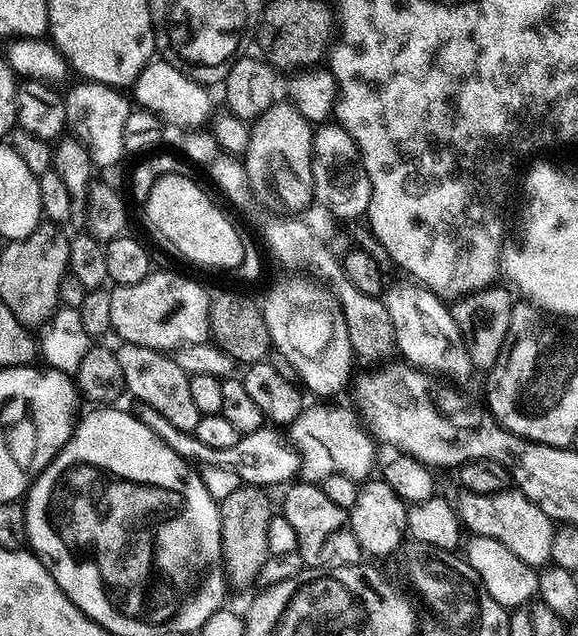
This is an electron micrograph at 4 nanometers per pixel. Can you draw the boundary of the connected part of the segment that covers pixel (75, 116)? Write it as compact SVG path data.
M77 81L71 91L66 91L63 103L67 113L67 125L70 133L79 139L89 152L92 163L102 168L117 165L125 158L125 120L129 120L132 103L122 89L106 86L100 82Z

